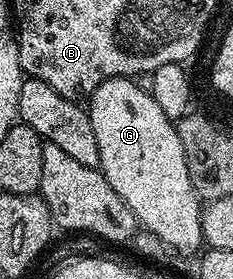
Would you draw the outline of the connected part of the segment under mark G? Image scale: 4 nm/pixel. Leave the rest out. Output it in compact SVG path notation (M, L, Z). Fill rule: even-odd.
M113 77L100 83L100 87L96 87L96 91L88 98L92 131L96 134L96 147L100 147L98 168L108 179L112 191L116 191L120 199L124 199L141 228L152 231L152 235L162 240L163 246L170 248L171 245L182 253L190 253L197 245L203 244L203 206L188 175L188 163L175 122L170 121L164 111L160 111L149 88L142 86L141 89L138 84L137 80L128 77Z

